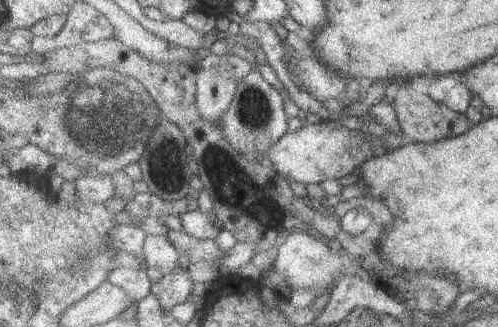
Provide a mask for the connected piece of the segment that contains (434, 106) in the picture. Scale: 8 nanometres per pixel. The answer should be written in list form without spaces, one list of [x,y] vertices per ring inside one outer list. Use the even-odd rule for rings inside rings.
[[[401,83],[392,86],[388,89],[387,95],[393,101],[392,106],[397,113],[402,132],[407,134],[412,142],[434,143],[465,134],[474,127],[465,114],[440,103],[429,93],[419,93],[415,88],[411,88],[410,84]]]

